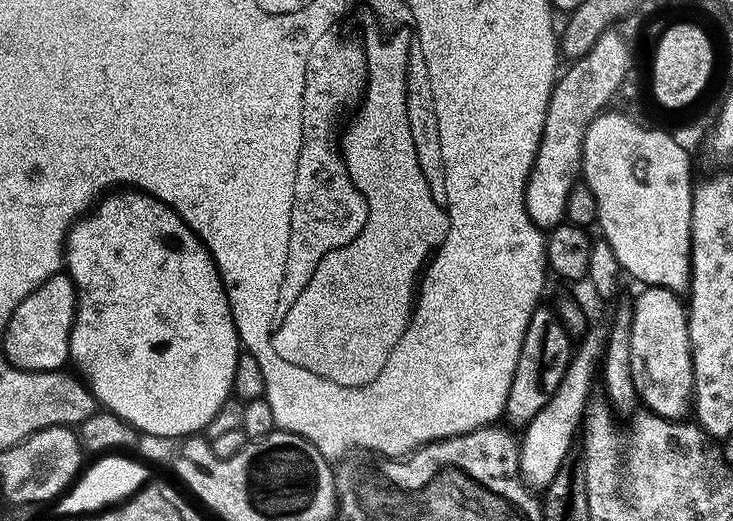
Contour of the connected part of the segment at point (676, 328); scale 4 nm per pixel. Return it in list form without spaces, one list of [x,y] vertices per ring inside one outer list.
[[[645,287],[644,293],[634,300],[635,312],[632,326],[632,374],[633,384],[639,403],[657,417],[673,422],[689,415],[694,404],[694,385],[692,382],[692,347],[688,337],[688,314],[685,305],[680,305],[681,297],[664,288]]]

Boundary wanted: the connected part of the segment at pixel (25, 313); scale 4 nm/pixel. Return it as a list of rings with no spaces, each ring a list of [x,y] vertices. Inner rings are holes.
[[[67,274],[50,277],[42,286],[35,288],[29,296],[22,298],[2,334],[3,355],[8,361],[31,372],[54,372],[69,363],[72,323],[76,317],[76,285]]]

